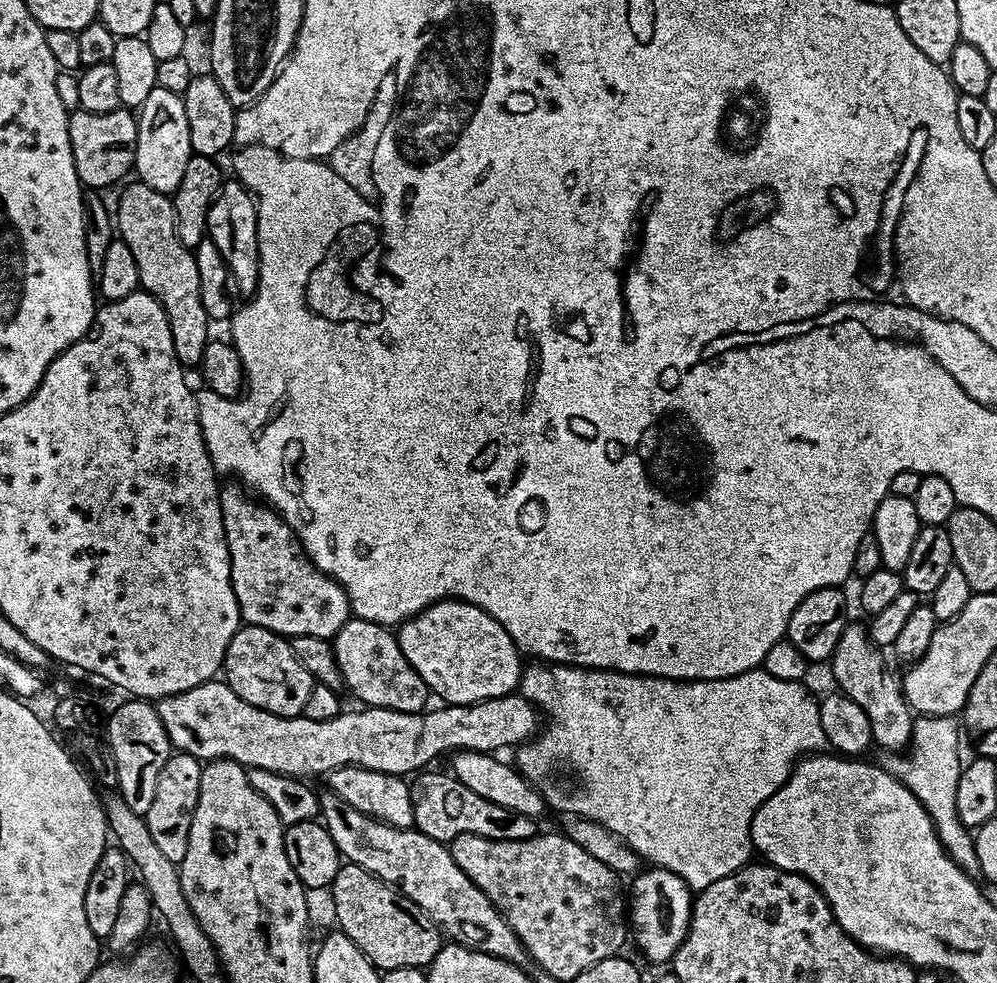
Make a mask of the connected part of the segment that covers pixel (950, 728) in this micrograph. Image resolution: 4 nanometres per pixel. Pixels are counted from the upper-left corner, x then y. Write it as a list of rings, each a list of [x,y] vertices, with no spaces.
[[[920,716],[912,726],[912,742],[910,757],[900,754],[892,754],[887,757],[886,767],[892,776],[900,777],[900,781],[922,802],[926,814],[934,822],[938,838],[942,846],[948,851],[948,857],[958,864],[962,871],[976,878],[980,876],[980,867],[976,865],[976,855],[972,845],[973,833],[960,823],[958,818],[958,778],[962,767],[960,760],[960,732],[962,724],[956,716],[943,718],[931,718]]]

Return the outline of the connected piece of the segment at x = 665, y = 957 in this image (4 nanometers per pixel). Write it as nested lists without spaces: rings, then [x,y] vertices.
[[[652,866],[647,870],[641,871],[631,881],[630,932],[633,937],[636,935],[636,944],[646,959],[667,965],[688,933],[692,921],[694,893],[682,878],[678,878],[678,874],[662,866]]]

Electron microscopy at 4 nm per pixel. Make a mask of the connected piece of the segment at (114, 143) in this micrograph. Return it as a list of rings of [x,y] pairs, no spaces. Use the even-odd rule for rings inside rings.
[[[121,106],[108,114],[90,114],[73,111],[68,118],[70,150],[74,154],[74,170],[81,185],[88,190],[105,190],[116,184],[127,172],[133,171],[136,162],[138,126],[136,116]]]

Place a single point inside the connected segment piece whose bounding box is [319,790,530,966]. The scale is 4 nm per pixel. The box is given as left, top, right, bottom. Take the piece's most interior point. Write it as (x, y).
(423, 868)

